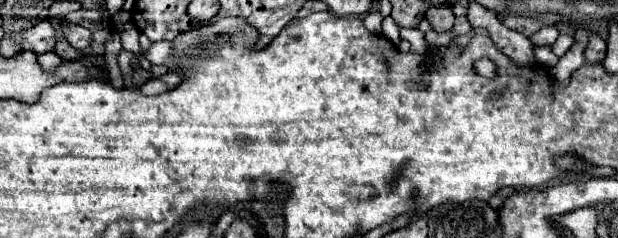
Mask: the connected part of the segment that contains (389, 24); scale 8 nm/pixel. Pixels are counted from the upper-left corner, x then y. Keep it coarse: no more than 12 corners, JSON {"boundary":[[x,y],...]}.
{"boundary":[[391,16],[382,21],[382,34],[395,46],[401,41]]}

